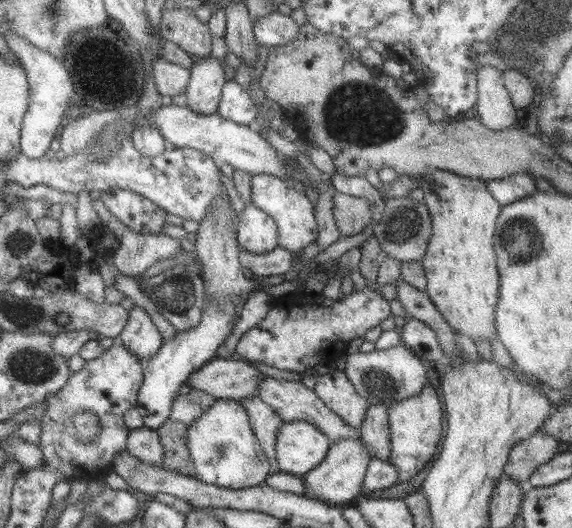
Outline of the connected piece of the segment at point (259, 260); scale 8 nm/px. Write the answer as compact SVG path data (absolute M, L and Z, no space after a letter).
M276 246L270 253L256 255L242 251L238 248L240 264L256 276L280 276L284 272L290 272L292 265L292 254L284 248Z

